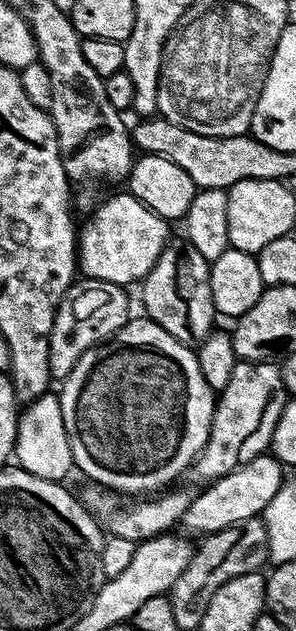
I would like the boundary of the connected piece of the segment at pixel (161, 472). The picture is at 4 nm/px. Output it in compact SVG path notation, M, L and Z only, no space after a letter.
M139 317L129 320L107 342L87 350L63 379L64 387L58 390L58 397L75 469L109 491L148 496L171 487L171 482L183 470L185 473L203 452L210 436L217 395L206 384L206 376L202 376L196 350L183 346L151 318Z

